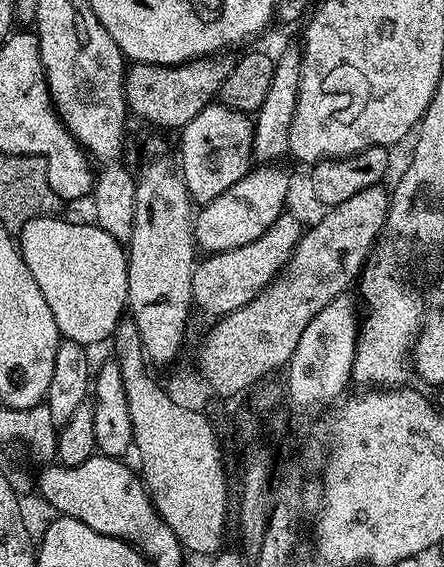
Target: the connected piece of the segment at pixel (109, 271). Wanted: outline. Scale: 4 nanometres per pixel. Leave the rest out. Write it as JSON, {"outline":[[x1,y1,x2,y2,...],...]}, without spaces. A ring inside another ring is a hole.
{"outline":[[55,214,38,216,18,229,19,252,25,258,25,266,29,266,29,274,33,274,41,294,45,294,45,302,49,302,49,310,53,310,53,322,57,322,57,330,64,341,84,346,110,341,119,321,124,319,127,306,127,254,124,245,94,222,74,224,71,220,59,218]]}

